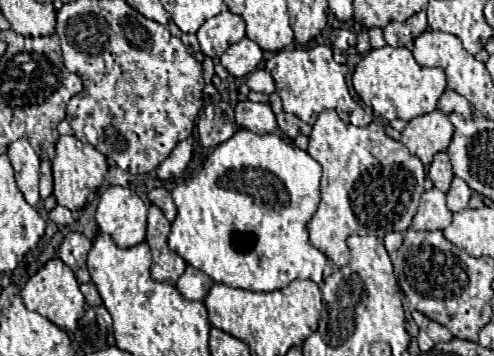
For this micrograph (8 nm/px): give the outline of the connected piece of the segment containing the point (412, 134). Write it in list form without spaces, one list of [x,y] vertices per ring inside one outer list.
[[[432,111],[408,123],[408,127],[402,131],[402,143],[412,155],[420,157],[424,167],[428,167],[436,153],[448,149],[452,135],[454,125],[448,121],[448,117],[442,111]]]

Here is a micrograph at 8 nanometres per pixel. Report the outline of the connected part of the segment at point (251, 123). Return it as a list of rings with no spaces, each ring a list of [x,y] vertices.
[[[240,101],[240,103],[236,103],[234,111],[236,111],[236,123],[244,129],[250,129],[250,131],[256,131],[262,135],[274,133],[278,129],[276,117],[268,103]]]

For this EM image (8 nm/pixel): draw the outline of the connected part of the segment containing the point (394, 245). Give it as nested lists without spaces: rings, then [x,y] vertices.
[[[396,231],[388,233],[388,235],[384,237],[384,245],[386,245],[386,251],[388,251],[388,253],[398,251],[398,247],[402,245],[402,233],[396,233]]]

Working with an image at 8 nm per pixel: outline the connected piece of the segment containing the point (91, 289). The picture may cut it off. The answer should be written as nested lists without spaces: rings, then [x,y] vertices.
[[[84,283],[84,285],[80,285],[80,289],[82,289],[82,293],[84,293],[84,297],[86,297],[86,303],[88,303],[90,307],[102,305],[100,293],[98,293],[98,289],[96,289],[94,283]]]

